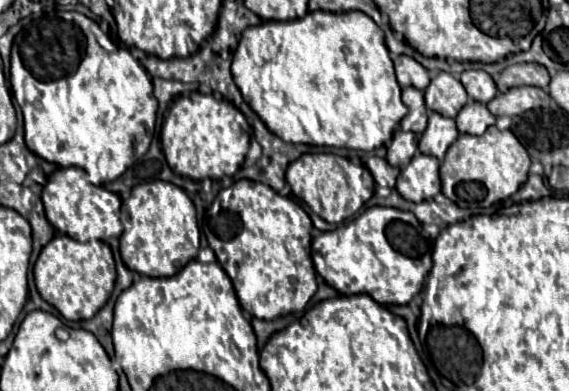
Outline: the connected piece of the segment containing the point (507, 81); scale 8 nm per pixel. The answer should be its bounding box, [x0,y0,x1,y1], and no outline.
[496,63,550,93]

